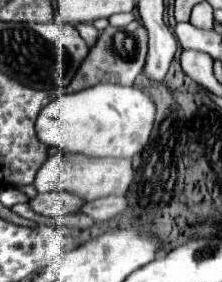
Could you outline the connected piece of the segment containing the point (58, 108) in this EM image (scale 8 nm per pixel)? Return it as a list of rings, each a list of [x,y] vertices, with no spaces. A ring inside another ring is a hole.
[[[99,83],[77,93],[61,95],[43,107],[37,117],[37,137],[41,143],[57,147],[61,153],[83,153],[87,157],[133,157],[145,147],[153,123],[155,103],[145,91],[119,83]]]

